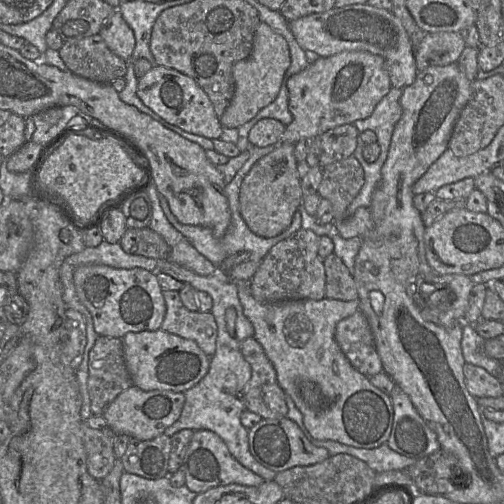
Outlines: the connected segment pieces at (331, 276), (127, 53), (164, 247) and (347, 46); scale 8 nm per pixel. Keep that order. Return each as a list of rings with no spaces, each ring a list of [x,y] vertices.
[[[334,253],[323,260],[325,269],[325,297],[341,301],[353,301],[358,299],[358,291],[354,277],[347,266]]]
[[[118,10],[105,21],[99,34],[111,51],[125,61],[132,61],[135,36]]]
[[[127,228],[119,242],[121,248],[131,255],[165,260],[170,248],[155,231],[147,228]]]
[[[352,4],[303,16],[288,22],[288,26],[304,51],[313,51],[323,58],[345,51],[367,51],[381,56],[393,88],[404,89],[416,79],[418,72],[410,38],[390,11],[368,4]]]

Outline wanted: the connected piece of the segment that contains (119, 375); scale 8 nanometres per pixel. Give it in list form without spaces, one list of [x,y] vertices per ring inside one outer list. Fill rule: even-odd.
[[[99,336],[88,354],[87,388],[92,415],[102,416],[117,396],[132,386],[122,340]]]

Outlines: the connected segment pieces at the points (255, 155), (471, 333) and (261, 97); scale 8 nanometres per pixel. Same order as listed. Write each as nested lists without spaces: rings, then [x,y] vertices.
[[[270,145],[267,147],[254,147],[252,146],[250,148],[250,157],[249,159],[244,163],[244,165],[240,168],[240,170],[236,173],[234,178],[231,182],[226,184],[226,196],[228,199],[228,205],[230,209],[230,215],[231,215],[231,221],[230,224],[225,232],[225,234],[221,238],[215,238],[213,236],[213,232],[208,227],[202,227],[202,226],[193,226],[193,225],[184,225],[181,224],[176,217],[172,214],[169,204],[167,202],[167,199],[159,193],[158,201],[159,204],[168,219],[168,221],[172,224],[172,226],[179,231],[188,241],[189,243],[206,259],[208,259],[212,264],[215,266],[220,266],[221,263],[229,256],[238,253],[238,252],[249,252],[251,254],[250,260],[259,262],[264,259],[264,257],[267,255],[267,253],[270,251],[270,249],[279,243],[280,241],[288,238],[296,231],[302,229],[301,227],[301,214],[299,210],[297,210],[292,218],[292,222],[290,226],[283,231],[281,234],[272,237],[272,238],[264,238],[257,236],[254,234],[247,226],[245,221],[243,220],[241,213],[240,213],[240,188],[242,185],[242,182],[245,178],[245,176],[248,174],[252,166],[260,160],[262,157],[268,155],[269,153],[273,152],[276,149],[277,145]]]
[[[463,325],[461,349],[466,363],[484,368],[492,376],[498,378],[501,362],[486,355],[485,339],[478,335],[473,325]]]
[[[260,22],[253,39],[250,56],[233,66],[235,92],[228,107],[219,118],[222,127],[238,128],[254,118],[279,94],[283,77],[291,63],[286,40],[266,23]]]

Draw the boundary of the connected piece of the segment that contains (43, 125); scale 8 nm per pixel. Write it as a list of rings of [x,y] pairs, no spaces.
[[[72,105],[54,106],[35,113],[31,116],[35,124],[31,141],[41,147],[49,144],[60,133],[72,127],[67,125],[73,117],[81,115],[81,110]]]

